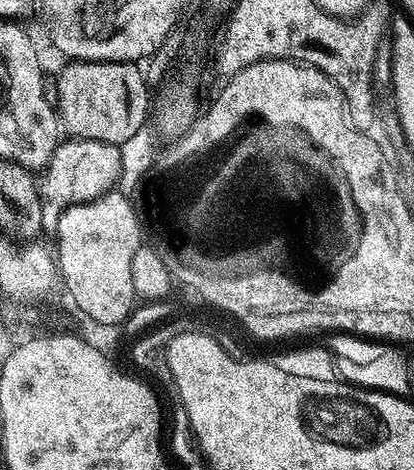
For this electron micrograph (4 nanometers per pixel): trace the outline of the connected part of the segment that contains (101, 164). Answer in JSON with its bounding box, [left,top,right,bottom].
[38,136,120,228]

